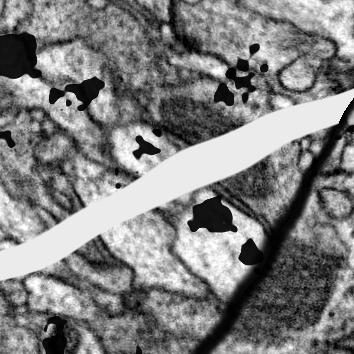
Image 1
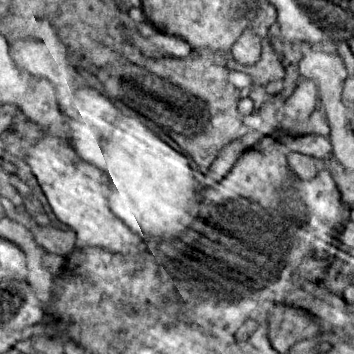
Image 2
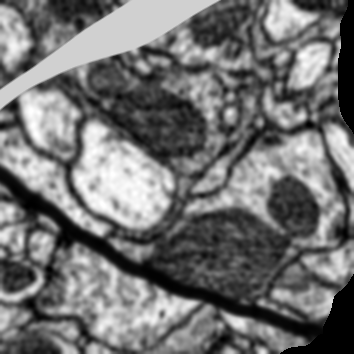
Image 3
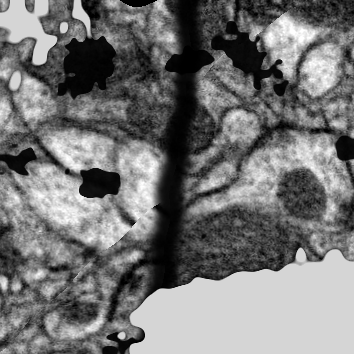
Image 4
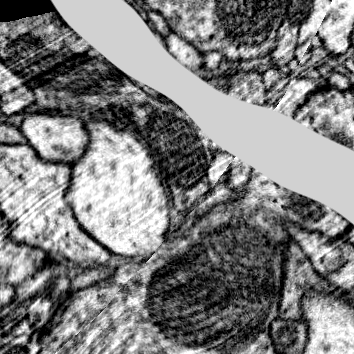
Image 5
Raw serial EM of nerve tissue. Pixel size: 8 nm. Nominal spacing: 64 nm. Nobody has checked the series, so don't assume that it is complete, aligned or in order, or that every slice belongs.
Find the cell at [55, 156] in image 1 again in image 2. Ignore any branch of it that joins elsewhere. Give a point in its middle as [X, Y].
[24, 133]

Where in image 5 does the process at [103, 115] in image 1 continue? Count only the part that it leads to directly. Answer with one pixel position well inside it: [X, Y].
[3, 82]

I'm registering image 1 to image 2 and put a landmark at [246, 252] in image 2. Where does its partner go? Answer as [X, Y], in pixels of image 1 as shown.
[281, 290]

